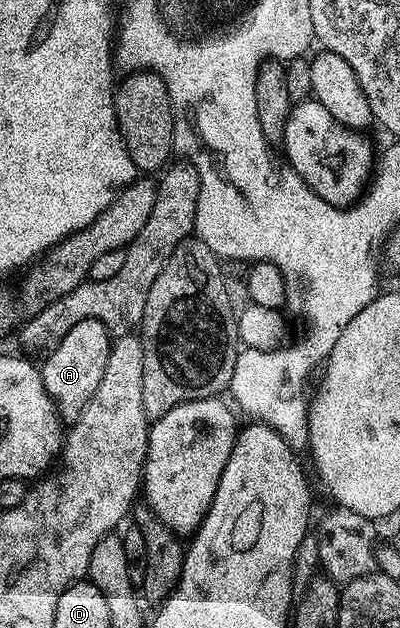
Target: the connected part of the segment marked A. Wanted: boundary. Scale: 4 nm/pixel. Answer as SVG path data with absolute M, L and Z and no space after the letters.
M86 319L77 321L69 333L65 333L65 341L53 349L51 355L42 360L41 370L45 389L59 410L60 419L68 424L75 423L81 417L81 409L89 405L89 397L97 393L97 385L101 385L101 377L105 377L105 361L109 361L109 349L113 336L101 321Z

